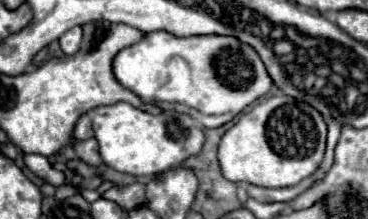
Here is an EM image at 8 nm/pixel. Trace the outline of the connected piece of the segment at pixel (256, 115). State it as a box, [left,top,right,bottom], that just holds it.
[219,94,327,188]

